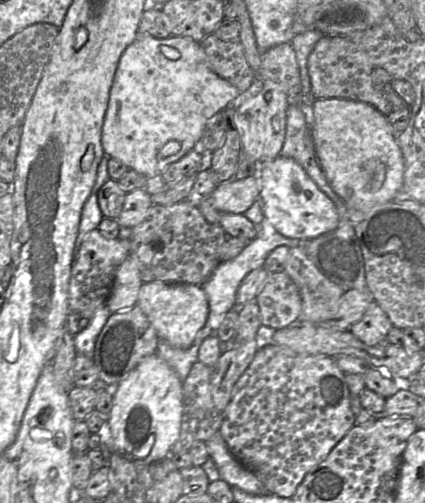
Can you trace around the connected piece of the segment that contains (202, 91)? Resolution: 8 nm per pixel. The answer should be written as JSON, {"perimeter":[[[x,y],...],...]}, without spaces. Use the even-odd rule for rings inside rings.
{"perimeter":[[[139,34],[122,54],[114,75],[102,127],[104,155],[147,178],[161,175],[170,164],[197,148],[209,121],[233,105],[240,94],[237,88],[213,71],[200,43],[187,37],[157,39]]]}

